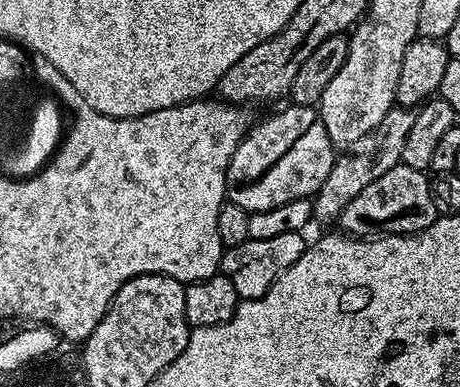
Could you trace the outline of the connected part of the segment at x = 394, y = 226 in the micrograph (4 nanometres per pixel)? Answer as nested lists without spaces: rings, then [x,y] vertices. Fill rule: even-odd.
[[[399,162],[387,173],[372,181],[345,207],[337,223],[352,237],[378,237],[381,235],[415,235],[429,229],[440,218],[431,192],[432,180],[424,172],[406,167]]]

